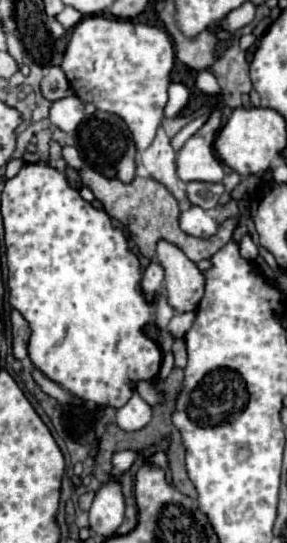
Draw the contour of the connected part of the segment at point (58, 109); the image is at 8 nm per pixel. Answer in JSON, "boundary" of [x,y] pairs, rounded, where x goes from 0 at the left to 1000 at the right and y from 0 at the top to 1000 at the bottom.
{"boundary":[[[230,177],[216,184],[181,188],[174,225],[195,236],[223,243],[258,243],[286,221],[293,221],[293,188],[279,180]]]}

